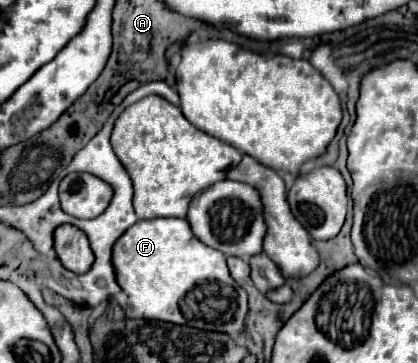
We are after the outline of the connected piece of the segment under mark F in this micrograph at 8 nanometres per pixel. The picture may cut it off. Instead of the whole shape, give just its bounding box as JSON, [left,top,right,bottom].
[112,217,248,337]

